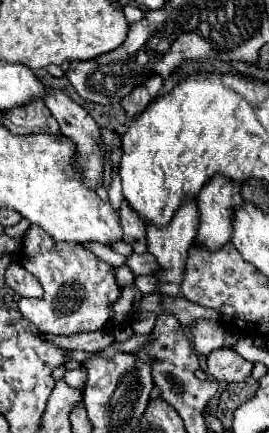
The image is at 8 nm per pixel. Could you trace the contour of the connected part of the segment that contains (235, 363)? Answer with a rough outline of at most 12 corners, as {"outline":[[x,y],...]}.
{"outline":[[232,348],[208,356],[208,376],[222,382],[242,382],[252,362]]}

